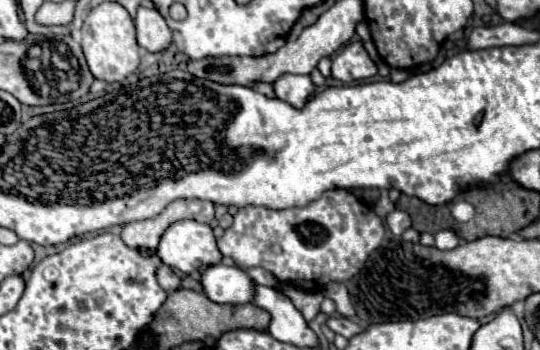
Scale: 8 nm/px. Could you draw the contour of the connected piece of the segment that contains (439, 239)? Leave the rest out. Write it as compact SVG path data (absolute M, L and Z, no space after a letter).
M439 231L435 235L435 247L437 249L453 249L459 245L459 239L453 231Z

